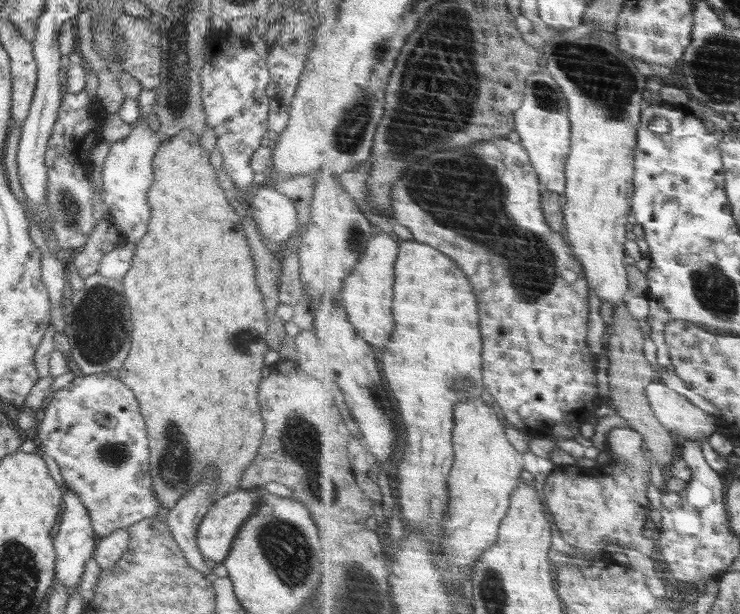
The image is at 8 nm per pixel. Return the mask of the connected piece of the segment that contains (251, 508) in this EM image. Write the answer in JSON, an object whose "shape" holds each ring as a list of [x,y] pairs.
{"shape":[[[259,488],[240,489],[231,493],[219,496],[210,506],[210,509],[204,515],[197,530],[196,542],[198,550],[210,560],[221,563],[231,549],[233,538],[239,531],[242,523],[253,513],[258,510],[260,502]]]}

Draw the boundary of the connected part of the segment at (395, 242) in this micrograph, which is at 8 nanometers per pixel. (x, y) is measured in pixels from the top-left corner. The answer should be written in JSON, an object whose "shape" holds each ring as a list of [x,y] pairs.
{"shape":[[[379,230],[376,238],[372,238],[366,254],[362,260],[356,265],[354,272],[347,278],[346,288],[344,288],[343,303],[347,309],[351,321],[356,325],[357,330],[360,330],[360,336],[366,338],[368,342],[384,348],[394,332],[396,326],[396,318],[394,318],[394,308],[392,302],[395,302],[395,285],[396,285],[396,265],[399,261],[401,252],[401,240],[397,239],[391,232],[382,232]]]}

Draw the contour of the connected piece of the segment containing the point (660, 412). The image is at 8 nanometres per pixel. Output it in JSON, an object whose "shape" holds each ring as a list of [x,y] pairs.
{"shape":[[[662,380],[652,381],[647,386],[647,395],[651,399],[656,416],[676,434],[697,441],[709,438],[720,432],[714,414],[700,408],[696,403]]]}

